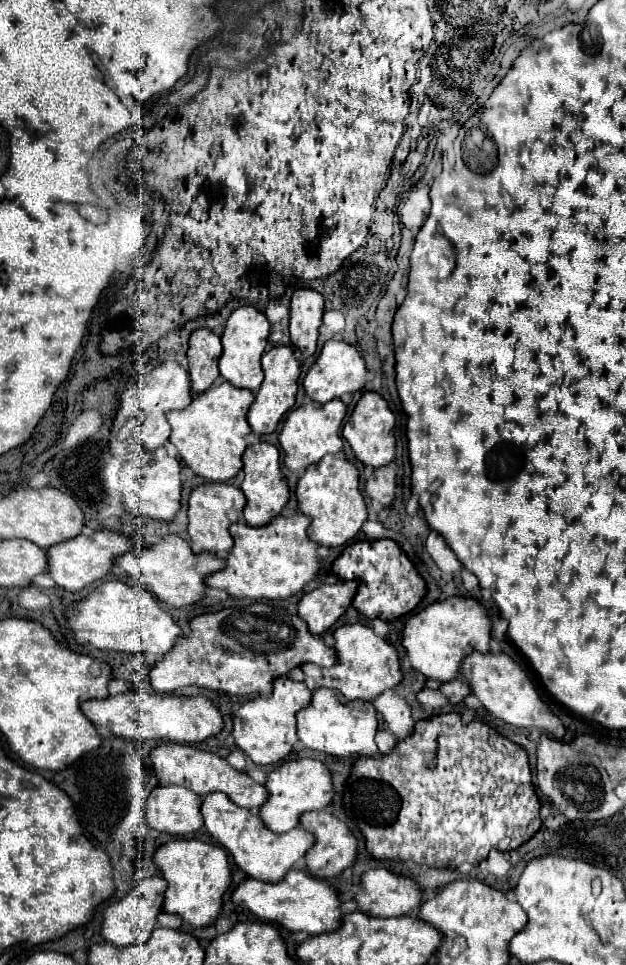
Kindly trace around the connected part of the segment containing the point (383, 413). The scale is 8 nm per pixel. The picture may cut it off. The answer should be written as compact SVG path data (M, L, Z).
M365 392L361 400L357 402L349 422L343 428L345 440L351 444L357 460L361 460L365 466L381 468L389 466L395 460L395 416L389 410L389 404L375 392Z

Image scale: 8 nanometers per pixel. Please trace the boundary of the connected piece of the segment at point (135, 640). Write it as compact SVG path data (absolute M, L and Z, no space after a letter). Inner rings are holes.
M105 582L85 600L79 602L77 612L69 616L69 626L79 644L91 644L99 650L119 650L128 654L167 654L175 640L183 634L177 622L167 614L157 598L141 588L123 582Z

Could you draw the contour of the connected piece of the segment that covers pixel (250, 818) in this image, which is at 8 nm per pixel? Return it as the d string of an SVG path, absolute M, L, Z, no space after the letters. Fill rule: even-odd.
M223 792L207 794L203 798L201 814L205 818L207 832L233 856L235 864L245 874L249 874L251 878L257 878L261 882L281 882L285 878L287 870L299 858L303 858L307 854L307 850L315 844L315 836L301 826L297 826L285 834L271 832L257 814L253 814L251 810L239 808Z

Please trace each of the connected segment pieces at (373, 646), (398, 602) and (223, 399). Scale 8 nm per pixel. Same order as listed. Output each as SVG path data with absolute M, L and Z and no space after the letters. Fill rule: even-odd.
M345 624L335 630L335 650L337 650L337 664L327 670L327 676L319 676L319 686L329 686L339 692L347 700L373 700L385 690L395 688L403 680L403 672L399 666L397 650L383 638L375 636L373 630L365 624Z
M389 538L353 542L335 560L333 572L339 574L343 580L355 580L359 584L353 606L367 618L395 620L399 616L405 616L417 608L427 592L425 580L421 578L413 562L407 558L403 548Z
M225 380L217 382L207 392L199 394L187 410L171 412L167 416L173 428L171 442L177 448L183 462L193 472L197 472L197 476L209 482L225 482L239 474L239 470L243 468L241 456L247 448L245 436L251 432L251 426L247 422L247 412L253 400L255 394L251 390L237 388Z

